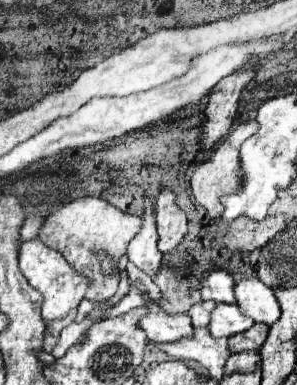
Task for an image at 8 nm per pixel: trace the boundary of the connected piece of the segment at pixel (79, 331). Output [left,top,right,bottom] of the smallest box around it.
[53,318,97,358]

